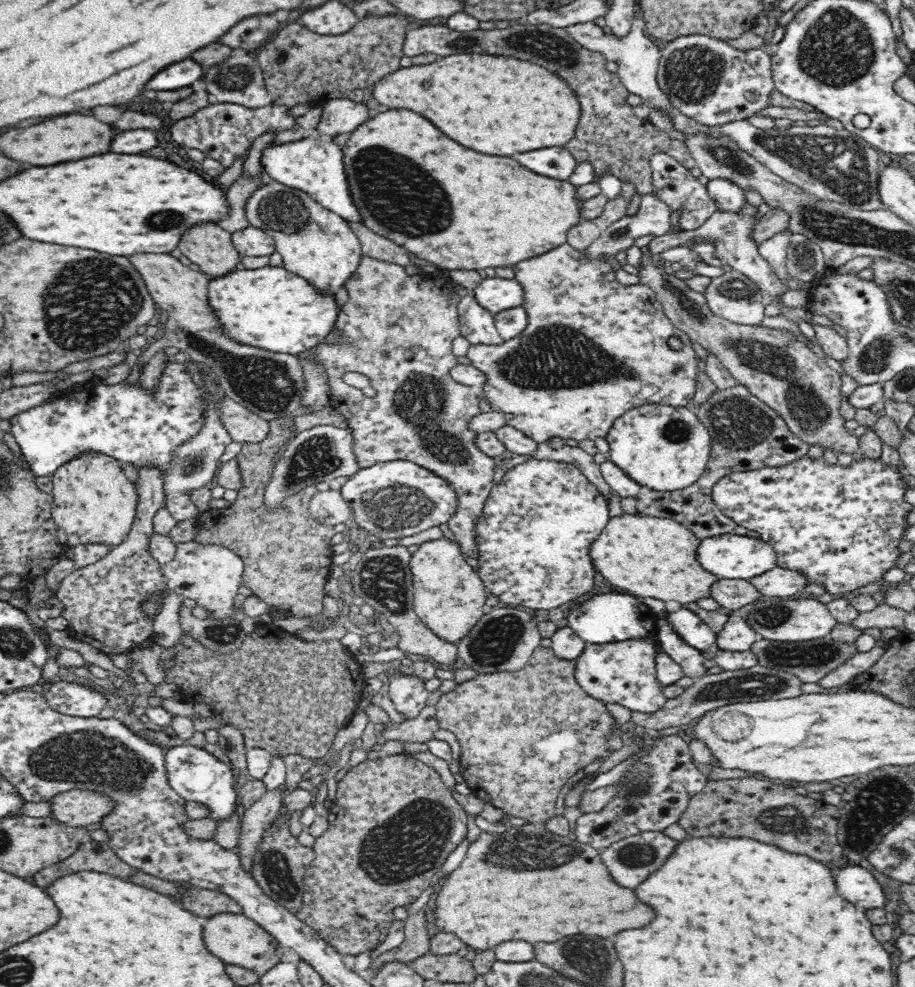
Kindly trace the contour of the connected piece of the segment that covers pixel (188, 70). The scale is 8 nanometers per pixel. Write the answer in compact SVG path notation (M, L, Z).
M191 58L180 60L172 66L162 68L162 72L154 74L146 82L143 90L176 90L185 86L190 86L192 82L200 80L203 75L204 66L194 62Z

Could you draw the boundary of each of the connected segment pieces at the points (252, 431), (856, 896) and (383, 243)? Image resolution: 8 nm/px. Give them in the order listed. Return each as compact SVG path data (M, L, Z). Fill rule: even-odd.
M224 396L222 421L232 440L246 444L262 442L270 432L270 425L267 420L260 418L257 414L250 412Z
M844 863L834 881L838 894L862 910L880 908L884 904L881 884L862 865Z
M345 220L352 232L358 237L361 244L361 251L364 257L374 258L384 263L396 264L400 267L412 266L408 259L408 252L402 246L398 246L395 242L384 238L378 234L374 234L369 228L362 223Z

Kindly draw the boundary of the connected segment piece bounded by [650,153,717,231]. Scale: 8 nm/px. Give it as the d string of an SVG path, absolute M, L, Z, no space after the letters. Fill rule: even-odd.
M654 154L650 158L652 181L656 184L656 195L672 207L672 211L683 204L679 220L679 230L690 231L700 228L714 212L717 211L714 201L707 193L707 187L690 175L690 171L684 168L667 154Z

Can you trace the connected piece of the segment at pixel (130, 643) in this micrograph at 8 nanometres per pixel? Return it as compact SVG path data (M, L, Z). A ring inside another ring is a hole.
M152 461L138 466L133 486L138 504L125 541L114 546L98 562L74 569L59 580L55 588L56 598L64 605L60 615L68 620L69 635L108 656L128 652L138 642L151 640L152 622L142 618L141 602L160 589L168 589L166 579L158 571L158 562L147 551L148 540L155 532L154 513L165 501L161 470Z

